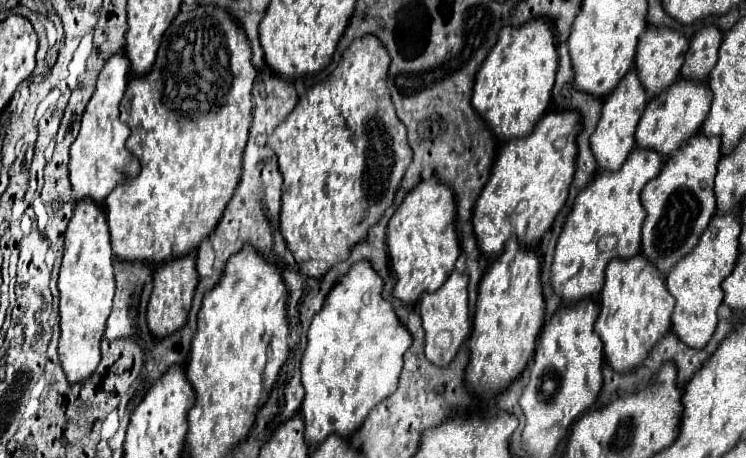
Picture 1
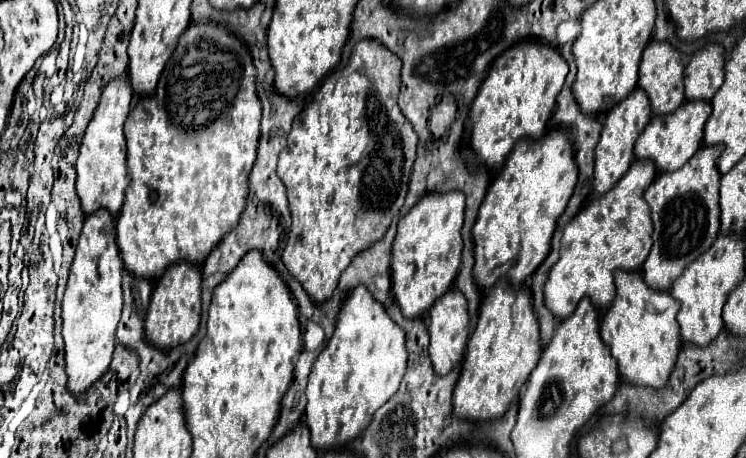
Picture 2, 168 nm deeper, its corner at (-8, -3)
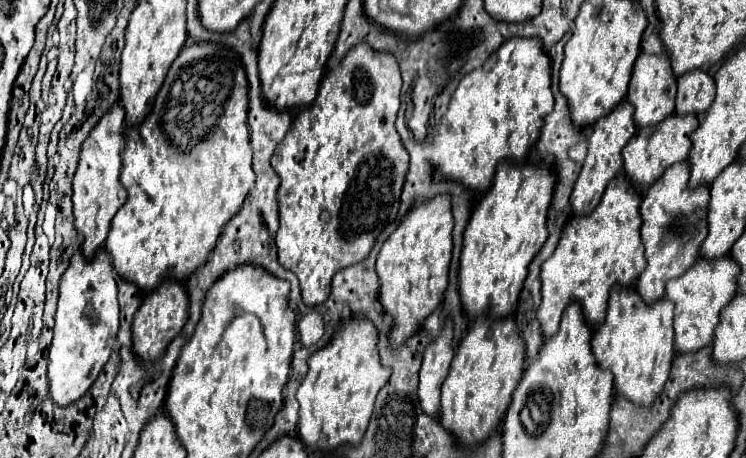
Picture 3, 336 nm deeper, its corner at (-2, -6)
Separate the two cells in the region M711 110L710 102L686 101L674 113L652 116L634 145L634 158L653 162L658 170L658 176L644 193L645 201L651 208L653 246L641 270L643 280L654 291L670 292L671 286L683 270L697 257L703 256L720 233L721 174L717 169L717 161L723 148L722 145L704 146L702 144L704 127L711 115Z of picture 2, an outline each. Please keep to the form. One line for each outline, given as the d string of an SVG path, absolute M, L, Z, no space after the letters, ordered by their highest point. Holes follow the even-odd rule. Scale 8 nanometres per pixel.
M686 101L674 113L652 116L634 145L634 158L653 162L658 172L680 169L702 147L704 127L711 110L710 102Z
M722 145L704 146L680 169L658 172L645 190L644 198L651 208L653 246L642 265L642 276L654 291L670 292L683 270L703 256L720 233L719 189L721 174L717 161Z

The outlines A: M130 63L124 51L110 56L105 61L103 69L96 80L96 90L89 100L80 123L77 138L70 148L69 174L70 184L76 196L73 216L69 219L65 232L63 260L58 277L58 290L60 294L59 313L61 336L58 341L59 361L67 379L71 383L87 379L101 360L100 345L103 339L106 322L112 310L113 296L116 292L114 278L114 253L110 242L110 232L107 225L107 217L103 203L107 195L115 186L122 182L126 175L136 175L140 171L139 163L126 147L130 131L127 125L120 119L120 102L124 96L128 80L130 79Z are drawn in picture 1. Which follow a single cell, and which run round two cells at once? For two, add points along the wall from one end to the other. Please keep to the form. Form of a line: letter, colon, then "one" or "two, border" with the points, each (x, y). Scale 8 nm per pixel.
A: two, border (76, 201), (82, 198), (90, 198), (102, 205)

